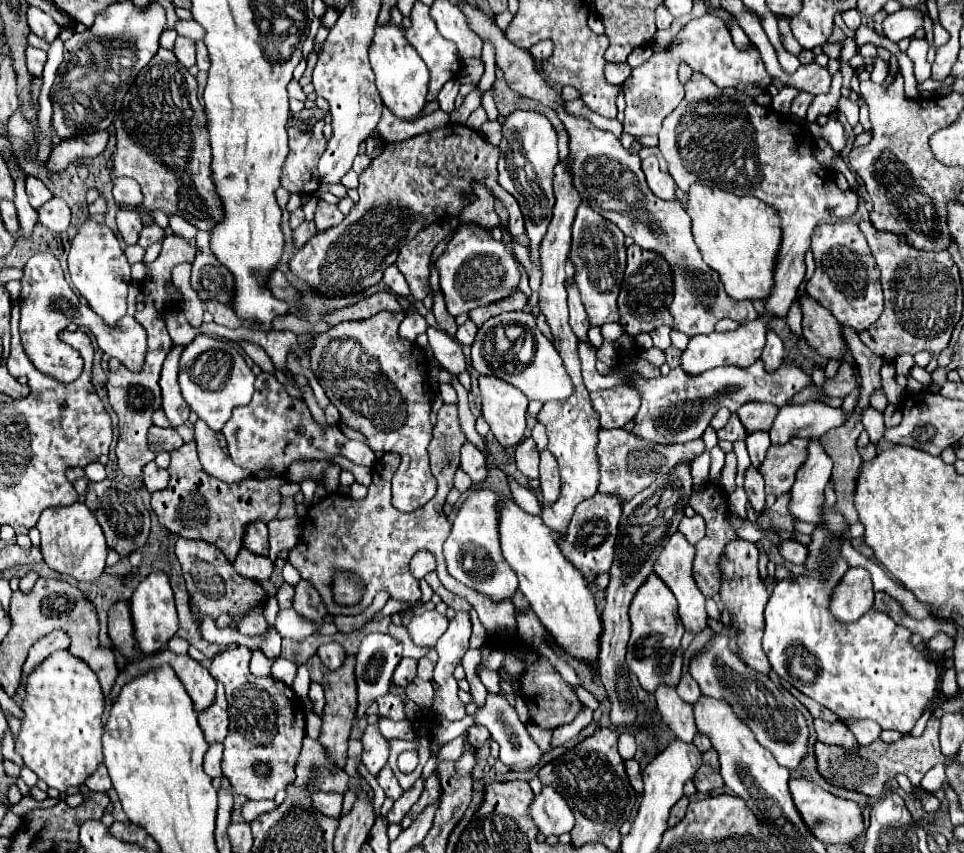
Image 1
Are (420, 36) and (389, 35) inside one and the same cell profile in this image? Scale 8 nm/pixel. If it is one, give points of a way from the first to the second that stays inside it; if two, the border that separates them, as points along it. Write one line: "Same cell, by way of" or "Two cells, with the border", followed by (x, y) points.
Two cells, with the border (405, 32), (407, 41), (424, 59), (430, 73), (428, 102)

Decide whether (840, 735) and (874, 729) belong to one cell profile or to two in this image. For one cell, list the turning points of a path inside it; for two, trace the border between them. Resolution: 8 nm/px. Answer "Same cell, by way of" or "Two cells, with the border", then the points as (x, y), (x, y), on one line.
Two cells, with the border (846, 722), (847, 727), (849, 727), (851, 733), (853, 733), (853, 735), (855, 736), (855, 739), (860, 743), (860, 746)

